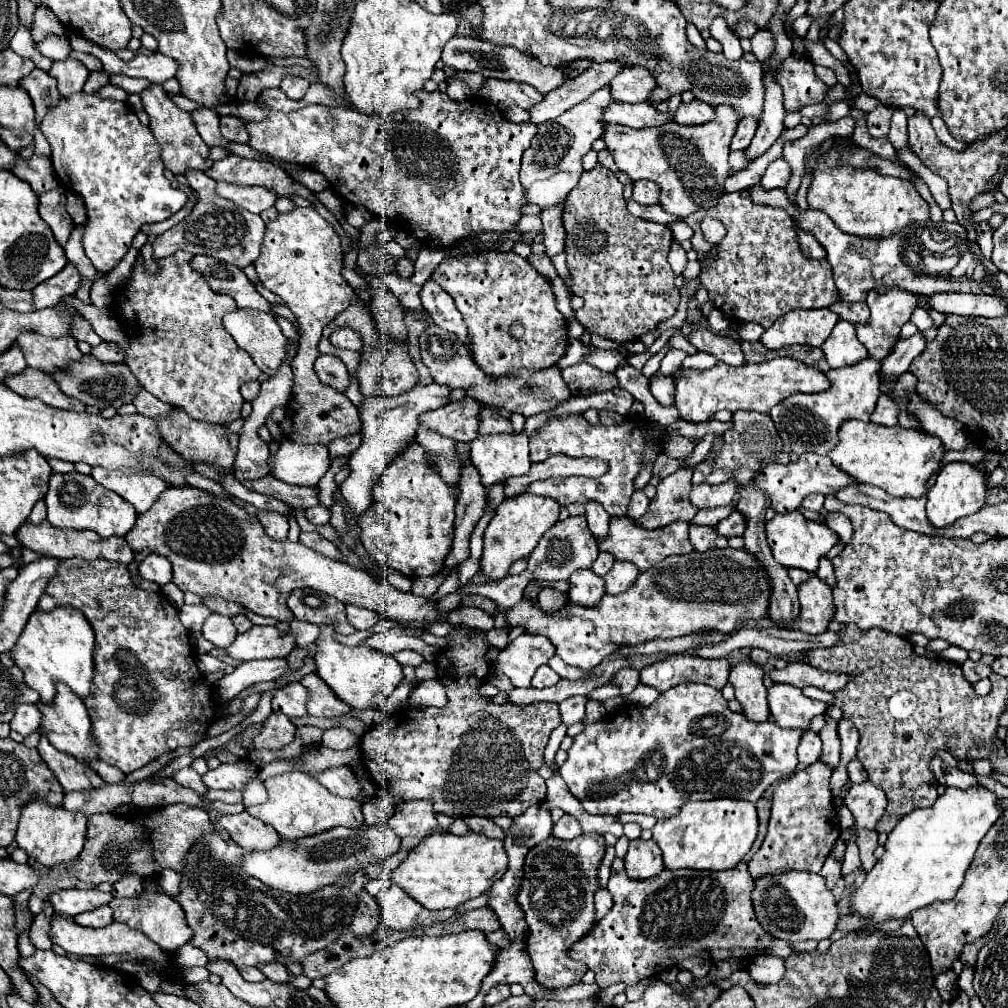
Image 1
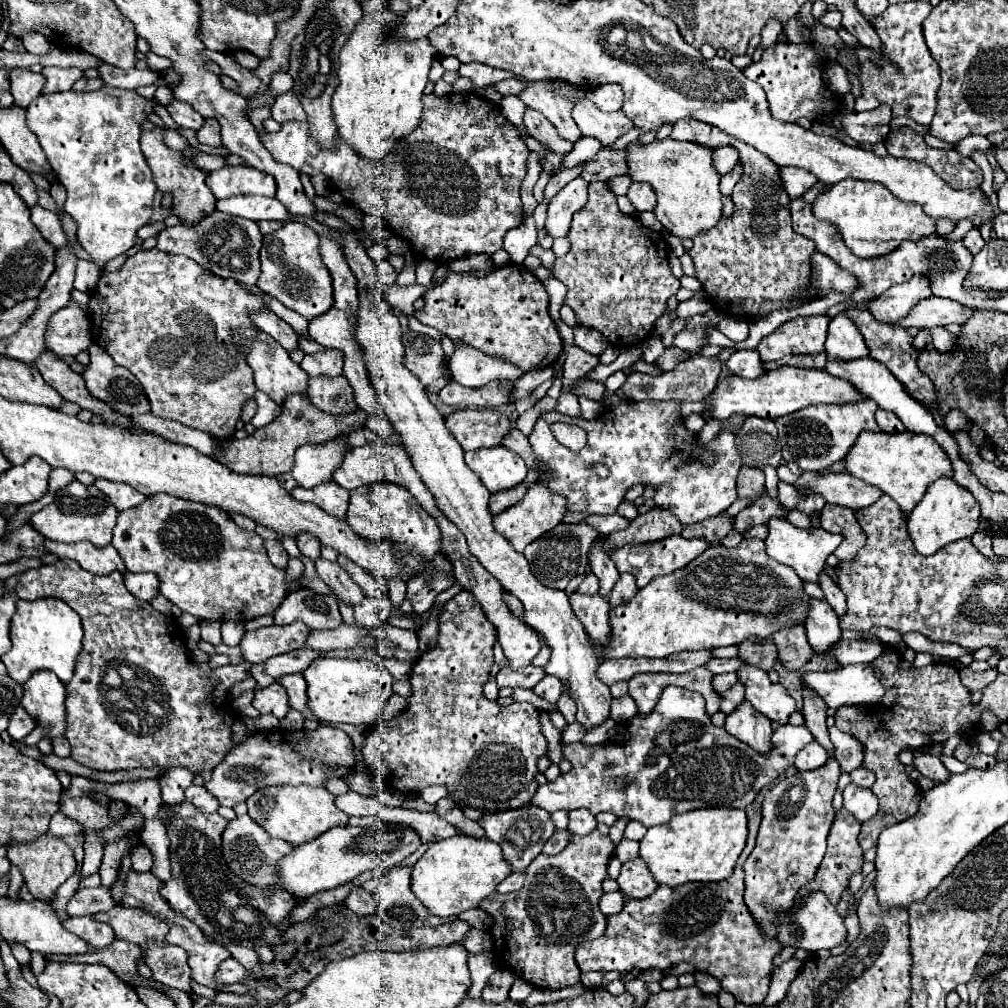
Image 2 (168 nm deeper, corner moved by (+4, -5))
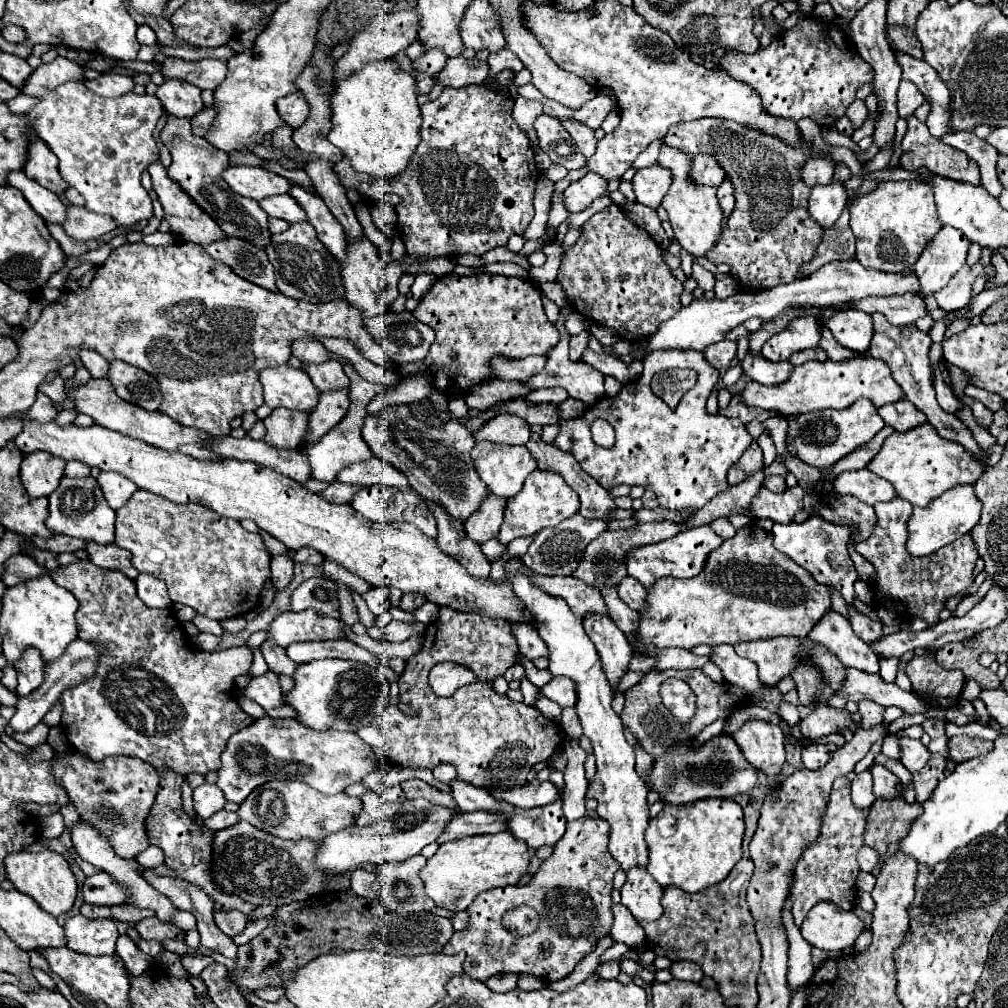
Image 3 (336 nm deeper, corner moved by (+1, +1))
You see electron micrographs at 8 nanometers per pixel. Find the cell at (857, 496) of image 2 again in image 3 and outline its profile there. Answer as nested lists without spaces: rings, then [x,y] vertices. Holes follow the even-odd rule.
[[[868,468],[838,474],[838,478],[834,480],[834,488],[840,494],[856,496],[858,500],[870,506],[874,506],[876,502],[886,502],[896,498],[894,486],[888,480],[872,474]]]

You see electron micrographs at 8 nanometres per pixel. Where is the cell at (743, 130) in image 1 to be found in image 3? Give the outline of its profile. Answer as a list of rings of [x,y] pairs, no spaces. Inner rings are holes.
[[[698,154],[692,160],[692,182],[700,186],[714,186],[718,188],[724,182],[724,170],[720,164],[714,160],[714,156]]]

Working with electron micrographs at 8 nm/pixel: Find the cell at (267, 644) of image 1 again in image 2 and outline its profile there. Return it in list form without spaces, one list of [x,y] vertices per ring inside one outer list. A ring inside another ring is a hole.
[[[293,622],[289,626],[267,626],[253,632],[245,632],[239,642],[241,658],[251,664],[263,664],[267,658],[303,648],[309,636],[309,628],[303,622]]]

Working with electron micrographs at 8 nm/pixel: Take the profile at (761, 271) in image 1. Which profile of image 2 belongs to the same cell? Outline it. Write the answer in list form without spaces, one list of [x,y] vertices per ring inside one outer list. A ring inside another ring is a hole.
[[[693,118],[675,122],[671,138],[697,142],[709,148],[731,144],[739,150],[739,162],[743,164],[743,194],[731,194],[735,204],[733,214],[723,216],[713,230],[697,234],[689,250],[695,262],[695,276],[713,308],[723,316],[751,320],[765,318],[775,310],[805,304],[805,298],[799,294],[811,284],[809,256],[815,252],[815,244],[791,228],[791,198],[781,188],[779,168],[765,158],[765,154],[753,150],[753,146]]]

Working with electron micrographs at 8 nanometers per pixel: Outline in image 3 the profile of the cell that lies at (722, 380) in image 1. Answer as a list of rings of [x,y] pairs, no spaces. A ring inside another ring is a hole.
[[[868,352],[856,356],[856,360],[842,360],[840,364],[826,360],[826,362],[806,362],[794,368],[788,382],[780,386],[762,386],[756,382],[748,382],[746,390],[742,392],[744,404],[764,408],[764,410],[780,410],[782,416],[786,414],[802,414],[812,410],[842,410],[854,404],[858,398],[868,398],[876,408],[898,402],[904,398],[902,388],[892,378],[890,368],[884,360],[870,356]]]

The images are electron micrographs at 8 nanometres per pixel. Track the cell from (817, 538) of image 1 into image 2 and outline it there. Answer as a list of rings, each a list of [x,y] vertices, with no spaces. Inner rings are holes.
[[[771,518],[771,522],[767,526],[769,526],[769,536],[765,538],[767,554],[773,560],[791,566],[801,580],[809,580],[809,582],[817,582],[817,576],[823,570],[827,556],[843,542],[843,538],[839,534],[831,534],[819,526],[801,530],[801,528],[793,526],[787,518]]]

